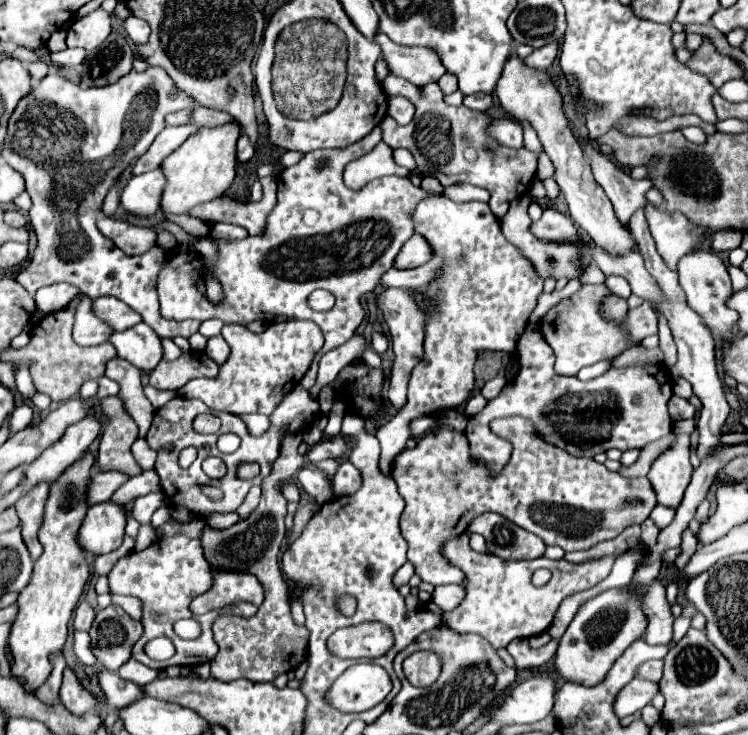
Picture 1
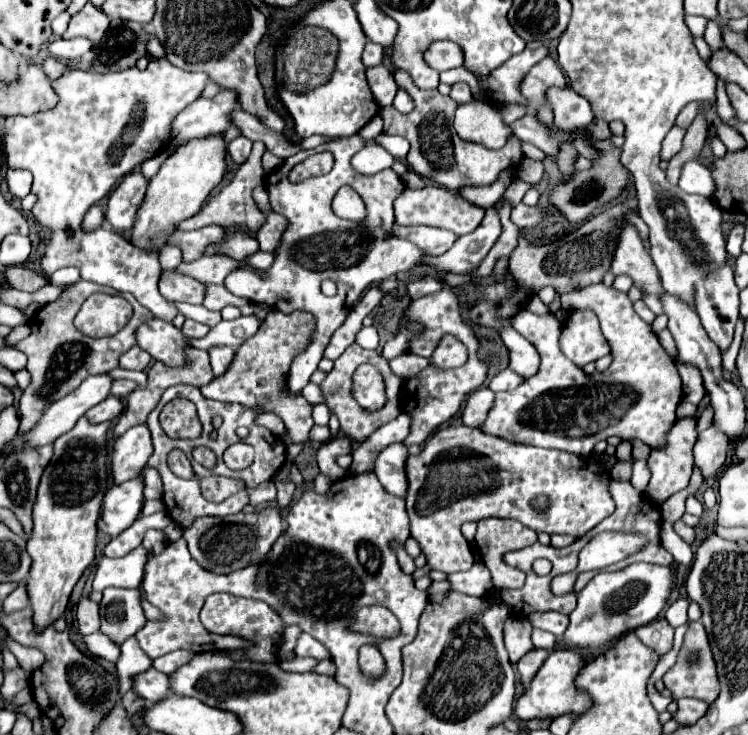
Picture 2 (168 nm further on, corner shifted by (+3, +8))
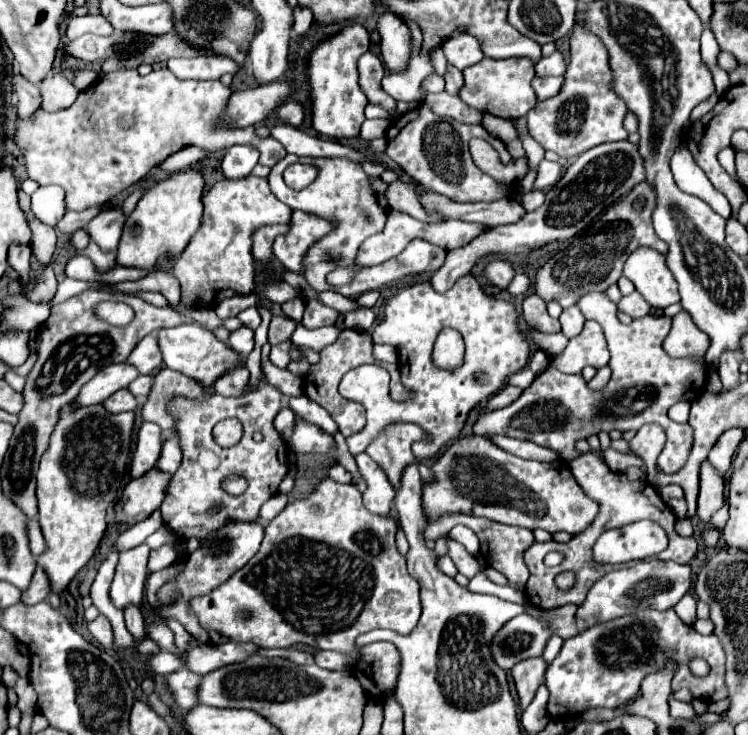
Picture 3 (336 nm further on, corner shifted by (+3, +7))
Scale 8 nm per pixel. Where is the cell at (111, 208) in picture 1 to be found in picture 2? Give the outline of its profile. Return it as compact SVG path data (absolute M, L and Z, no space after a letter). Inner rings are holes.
M93 204L89 208L89 212L85 214L85 220L83 220L83 228L85 230L93 230L97 226L101 226L105 220L105 214L103 214L103 206L101 204Z

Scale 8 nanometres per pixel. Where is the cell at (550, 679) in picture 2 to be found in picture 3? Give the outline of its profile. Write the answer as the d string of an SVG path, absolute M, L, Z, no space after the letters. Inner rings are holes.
M643 609L633 615L587 627L575 637L565 639L561 653L545 673L551 693L547 711L553 719L567 719L591 707L621 707L635 699L641 689L641 681L647 675L661 671L669 659L677 663L671 681L673 691L687 687L695 699L705 703L715 703L729 695L725 685L725 651L719 637L697 633L691 625L685 625L673 609ZM693 657L701 657L709 663L709 675L695 677L691 673L689 661Z

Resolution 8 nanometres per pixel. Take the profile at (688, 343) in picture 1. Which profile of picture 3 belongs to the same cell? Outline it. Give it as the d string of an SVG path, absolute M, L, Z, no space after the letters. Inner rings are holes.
M705 461L701 469L701 489L697 503L697 517L703 525L709 525L711 515L723 507L723 491L725 491L725 481Z

